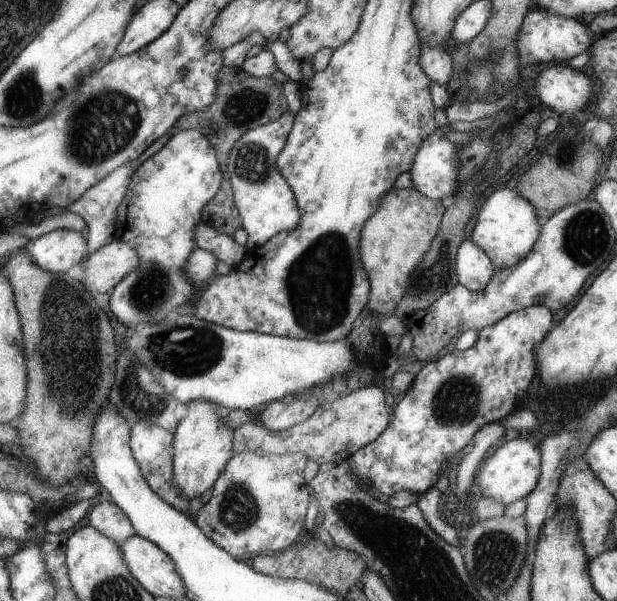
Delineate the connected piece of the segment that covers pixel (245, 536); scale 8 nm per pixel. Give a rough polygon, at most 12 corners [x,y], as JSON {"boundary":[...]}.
{"boundary":[[302,453],[236,454],[194,521],[237,560],[289,549]]}

